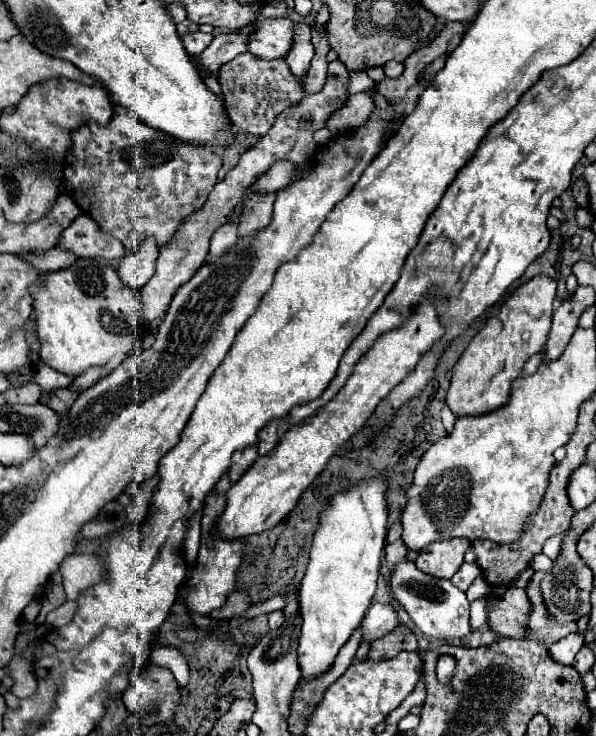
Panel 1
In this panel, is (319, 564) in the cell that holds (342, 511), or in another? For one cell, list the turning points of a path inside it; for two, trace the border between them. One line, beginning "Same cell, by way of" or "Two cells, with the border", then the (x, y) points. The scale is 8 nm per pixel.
Same cell, by way of (322, 564)

